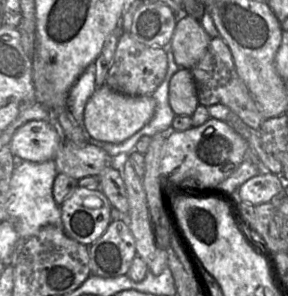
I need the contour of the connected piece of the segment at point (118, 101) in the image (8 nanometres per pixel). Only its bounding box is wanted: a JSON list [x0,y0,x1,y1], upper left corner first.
[83,84,155,144]

